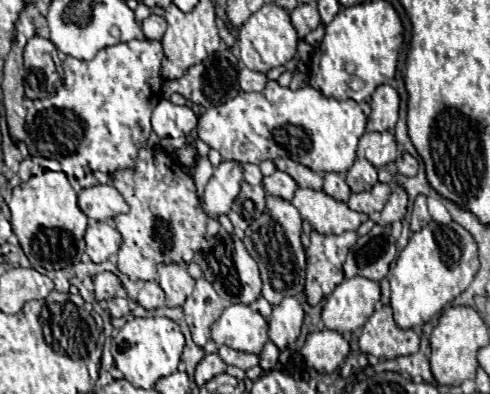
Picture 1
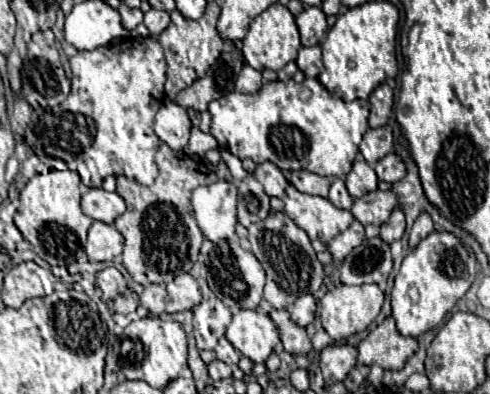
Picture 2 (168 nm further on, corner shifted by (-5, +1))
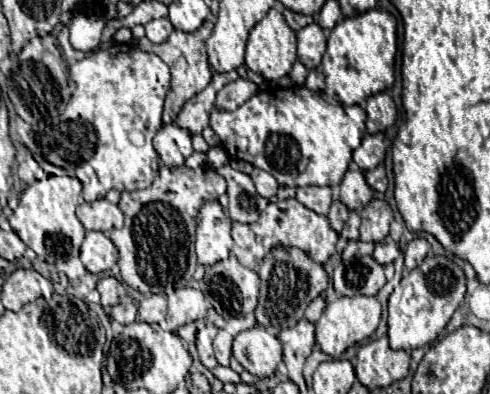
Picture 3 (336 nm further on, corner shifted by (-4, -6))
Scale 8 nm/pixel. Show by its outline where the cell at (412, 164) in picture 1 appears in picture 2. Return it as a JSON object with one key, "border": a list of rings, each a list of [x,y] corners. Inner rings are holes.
{"border":[[[389,153],[375,165],[375,173],[377,173],[379,181],[395,183],[405,175],[405,163],[395,153]]]}

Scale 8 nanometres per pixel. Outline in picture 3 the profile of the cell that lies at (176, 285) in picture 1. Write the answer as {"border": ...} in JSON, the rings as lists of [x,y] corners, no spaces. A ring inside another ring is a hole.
{"border":[[[180,288],[168,296],[168,328],[176,330],[182,324],[194,322],[206,314],[204,296],[196,288]]]}

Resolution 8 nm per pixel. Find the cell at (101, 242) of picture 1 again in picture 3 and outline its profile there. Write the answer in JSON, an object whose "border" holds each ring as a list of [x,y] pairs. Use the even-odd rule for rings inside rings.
{"border":[[[88,232],[80,248],[80,260],[88,272],[106,272],[118,262],[118,248],[104,232]]]}

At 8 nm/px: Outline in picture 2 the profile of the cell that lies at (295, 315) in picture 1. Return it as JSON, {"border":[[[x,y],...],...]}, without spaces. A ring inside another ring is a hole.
{"border":[[[307,293],[305,297],[299,297],[295,301],[295,305],[289,309],[289,313],[291,313],[293,321],[297,321],[297,325],[307,327],[313,321],[313,317],[315,317],[315,307],[317,307],[315,297],[311,293]]]}

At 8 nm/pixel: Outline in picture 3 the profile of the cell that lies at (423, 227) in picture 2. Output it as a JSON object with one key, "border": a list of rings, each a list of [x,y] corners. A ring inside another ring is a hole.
{"border":[[[414,238],[412,242],[408,242],[406,250],[404,250],[404,258],[406,258],[406,268],[412,270],[416,266],[422,264],[424,256],[428,254],[430,250],[430,244],[424,240],[424,238]]]}

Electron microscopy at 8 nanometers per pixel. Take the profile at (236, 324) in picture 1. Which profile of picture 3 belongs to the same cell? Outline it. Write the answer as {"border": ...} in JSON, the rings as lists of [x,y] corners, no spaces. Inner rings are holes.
{"border":[[[254,326],[234,336],[232,354],[250,374],[258,378],[272,376],[276,366],[282,362],[282,346],[278,338],[262,326]]]}

